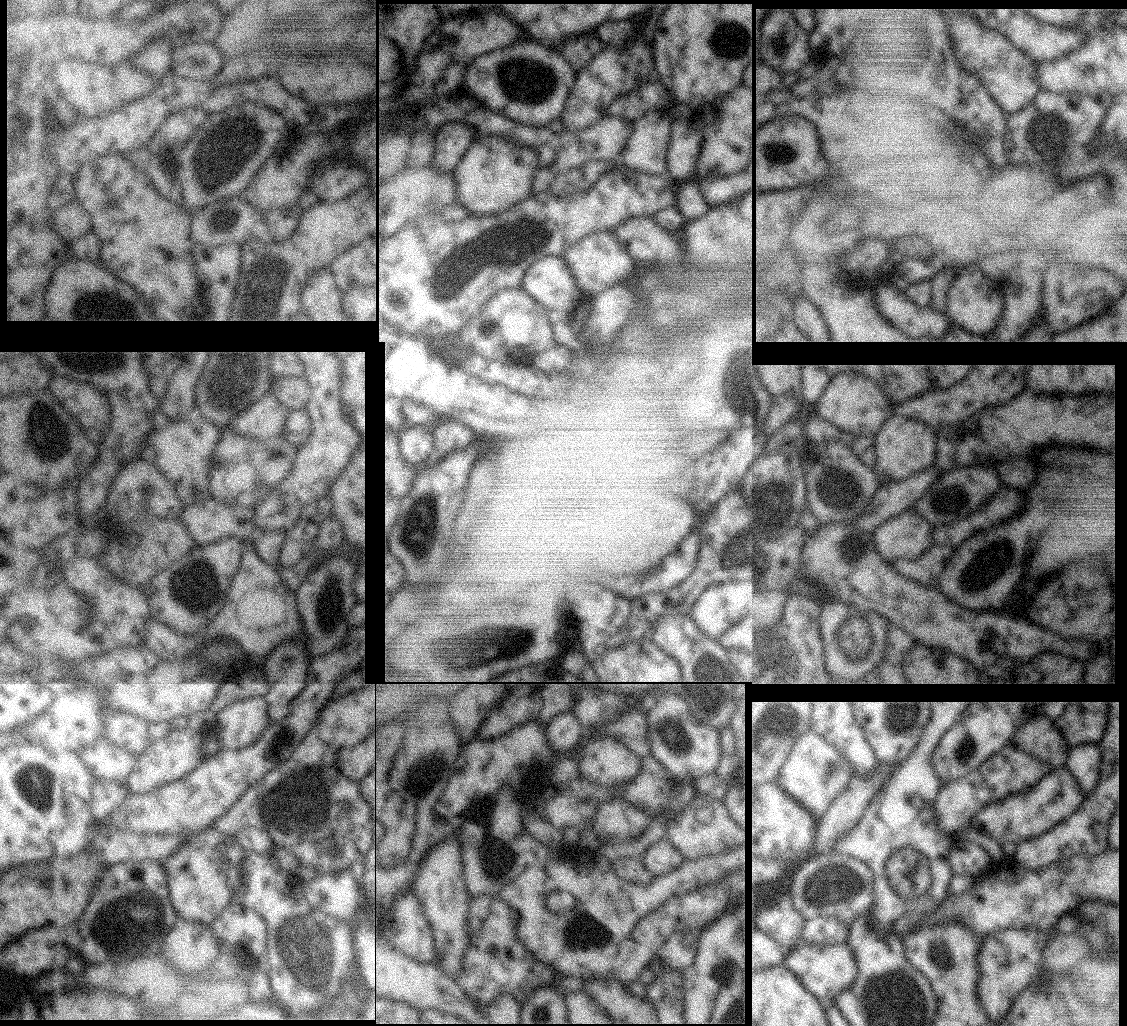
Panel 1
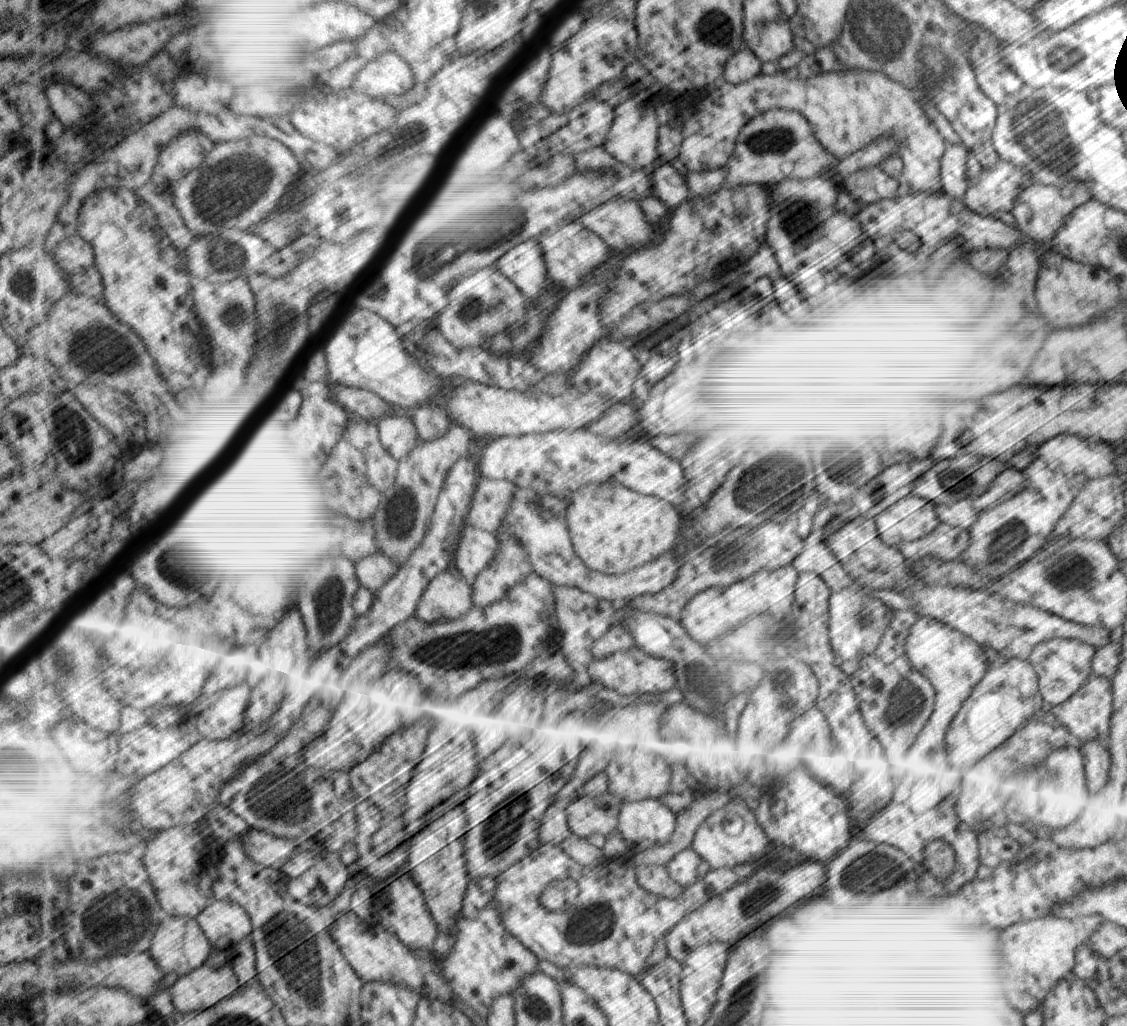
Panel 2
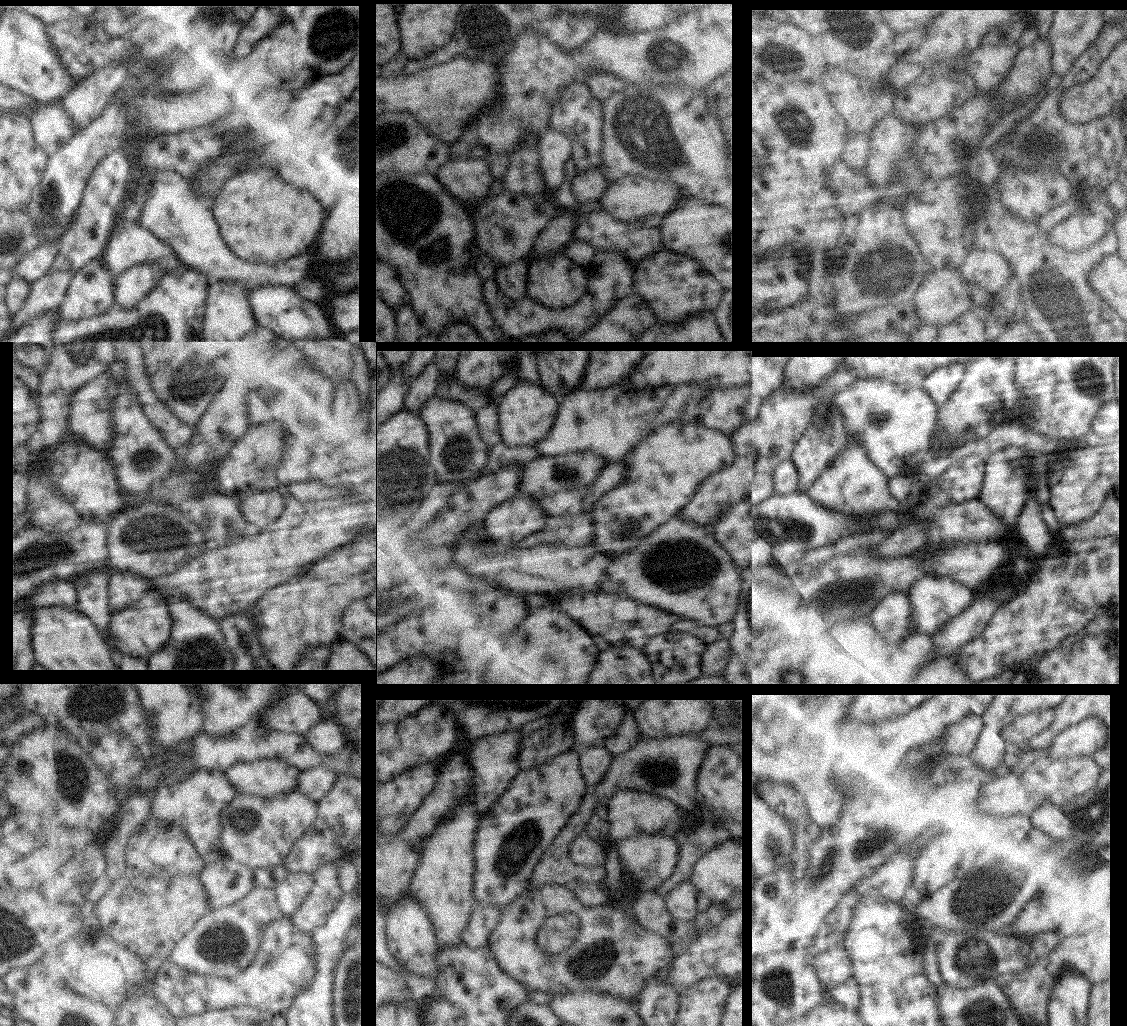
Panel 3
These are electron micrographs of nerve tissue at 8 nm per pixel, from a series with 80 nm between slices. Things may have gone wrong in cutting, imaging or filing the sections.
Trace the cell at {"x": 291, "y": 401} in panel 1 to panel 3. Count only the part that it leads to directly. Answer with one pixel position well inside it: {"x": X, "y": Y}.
{"x": 328, "y": 737}

